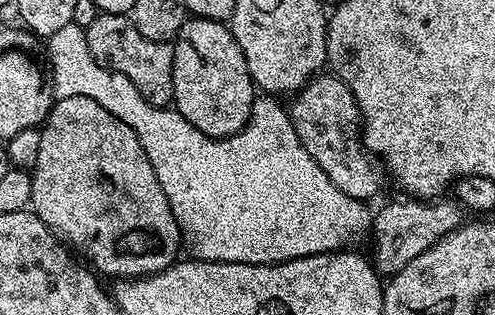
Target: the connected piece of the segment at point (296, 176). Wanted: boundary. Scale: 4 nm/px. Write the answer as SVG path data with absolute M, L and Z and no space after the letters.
M73 21L64 24L63 28L47 38L47 44L47 66L53 80L54 99L87 96L103 104L107 112L123 120L123 124L136 132L139 144L143 144L143 152L147 152L147 160L151 160L155 168L155 176L159 176L159 184L163 184L163 192L167 192L177 225L181 227L188 245L189 242L193 245L197 253L194 255L200 261L270 266L303 256L331 254L372 231L374 211L369 210L370 203L347 196L347 192L339 192L339 188L327 180L327 172L323 172L323 168L315 164L311 152L303 148L288 109L280 106L276 97L254 97L249 122L238 134L230 138L212 138L199 132L199 128L195 128L195 124L187 121L176 108L153 106L142 96L139 88L135 88L135 84L123 76L123 72L108 70L93 59L91 48L87 48L84 26L76 26Z

